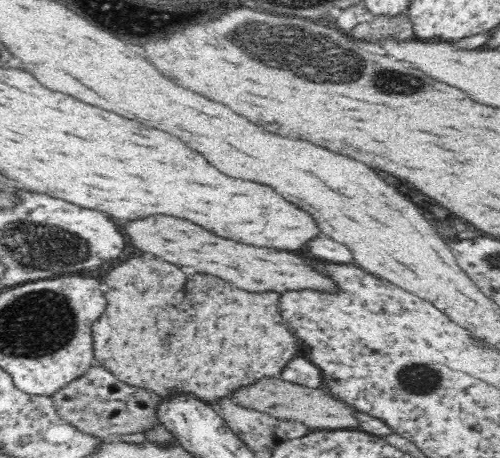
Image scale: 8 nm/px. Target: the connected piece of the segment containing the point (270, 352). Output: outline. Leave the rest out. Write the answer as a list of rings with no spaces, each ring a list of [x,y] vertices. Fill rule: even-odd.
[[[137,256],[137,258],[129,258],[125,262],[121,262],[119,266],[111,268],[107,272],[107,280],[105,284],[109,286],[107,290],[107,308],[105,308],[105,314],[101,314],[101,318],[97,322],[93,322],[93,348],[95,362],[103,364],[103,367],[107,371],[111,371],[119,380],[127,385],[133,385],[146,390],[153,391],[156,395],[167,396],[171,391],[186,392],[187,394],[193,394],[205,402],[214,404],[223,398],[223,396],[230,396],[231,392],[237,388],[253,385],[257,383],[257,380],[264,378],[265,376],[278,377],[279,373],[283,371],[283,368],[291,361],[301,354],[301,347],[299,345],[299,339],[292,332],[287,322],[283,320],[283,317],[279,314],[278,300],[280,293],[278,292],[263,292],[263,294],[253,294],[253,292],[245,292],[245,290],[239,290],[235,288],[233,284],[221,280],[211,275],[195,274],[195,276],[187,276],[183,274],[177,266],[169,264],[169,262],[161,262],[157,258],[145,258],[145,256]],[[133,344],[169,344],[169,346],[133,346]]]

